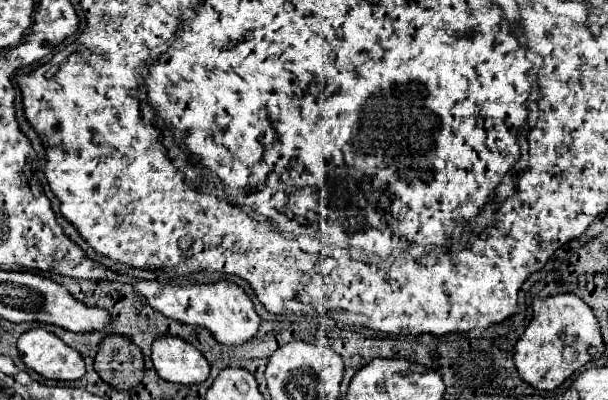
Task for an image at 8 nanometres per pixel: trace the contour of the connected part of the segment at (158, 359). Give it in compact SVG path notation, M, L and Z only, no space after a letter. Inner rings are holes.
M159 337L153 343L151 361L161 379L171 383L203 383L209 377L207 359L179 337Z

